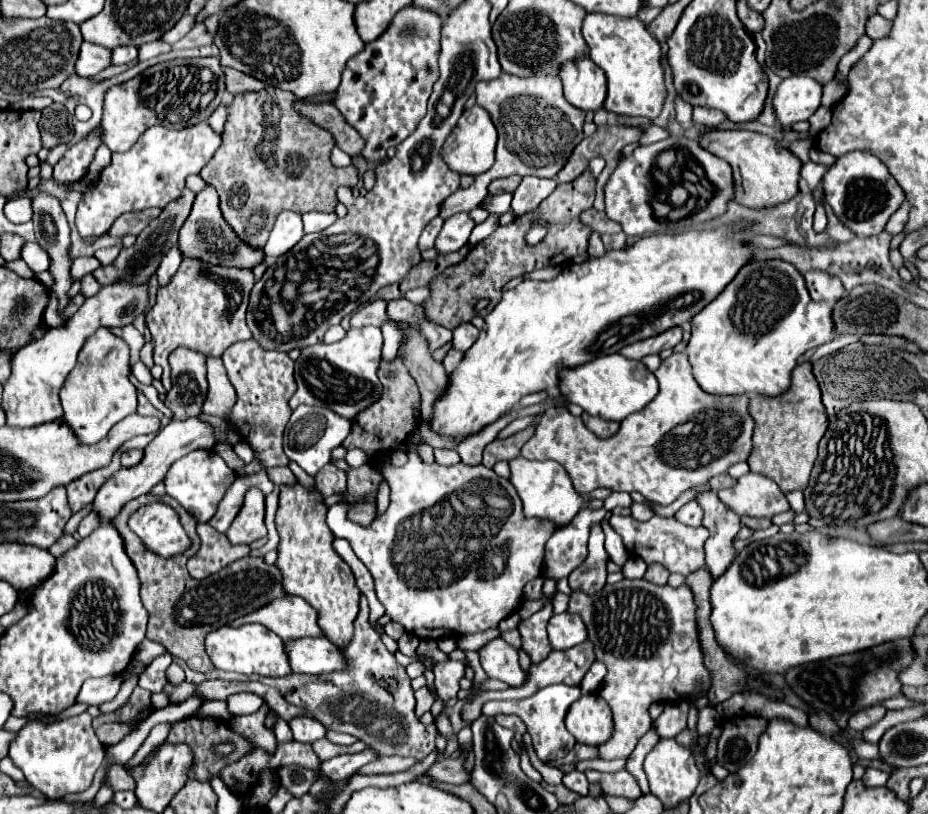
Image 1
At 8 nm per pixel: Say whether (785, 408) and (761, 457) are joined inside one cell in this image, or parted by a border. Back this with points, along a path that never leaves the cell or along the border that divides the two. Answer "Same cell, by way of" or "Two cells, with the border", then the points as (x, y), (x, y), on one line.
Same cell, by way of (782, 428), (774, 455)

